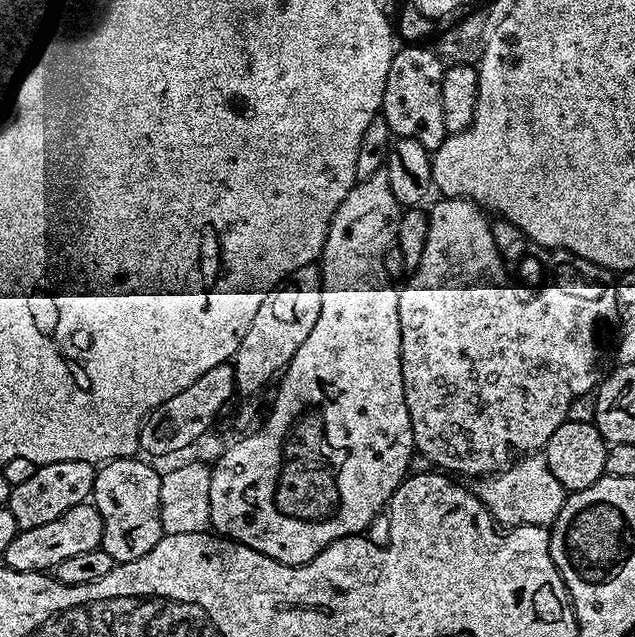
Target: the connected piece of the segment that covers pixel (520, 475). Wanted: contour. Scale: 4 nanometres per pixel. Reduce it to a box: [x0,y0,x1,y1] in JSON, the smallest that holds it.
[474,454,566,529]

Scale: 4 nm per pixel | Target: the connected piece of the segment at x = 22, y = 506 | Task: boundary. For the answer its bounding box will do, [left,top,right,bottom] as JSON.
[6,460,97,531]

